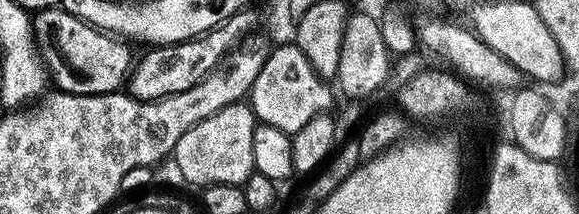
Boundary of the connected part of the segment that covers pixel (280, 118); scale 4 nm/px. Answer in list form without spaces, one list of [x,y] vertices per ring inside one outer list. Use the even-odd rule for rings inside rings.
[[[295,43],[281,45],[272,50],[263,67],[259,71],[259,79],[255,79],[255,87],[251,94],[253,113],[258,122],[271,127],[279,127],[279,131],[296,135],[311,123],[311,119],[328,114],[333,105],[334,86],[323,80],[311,67],[307,55]]]

